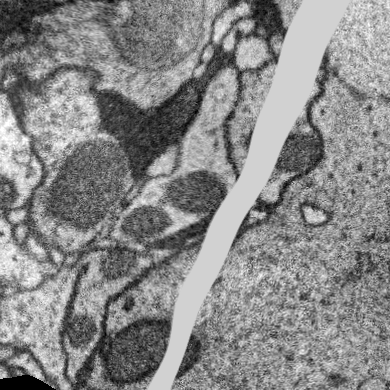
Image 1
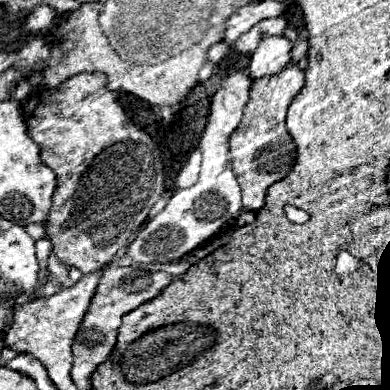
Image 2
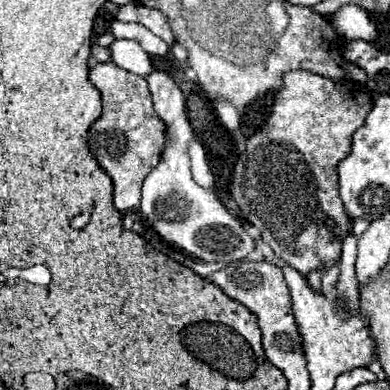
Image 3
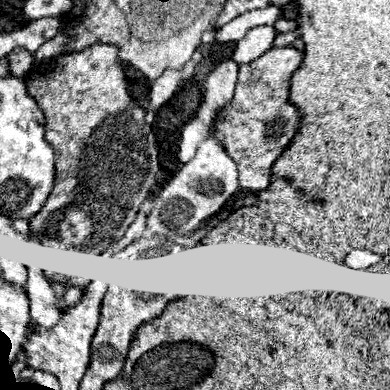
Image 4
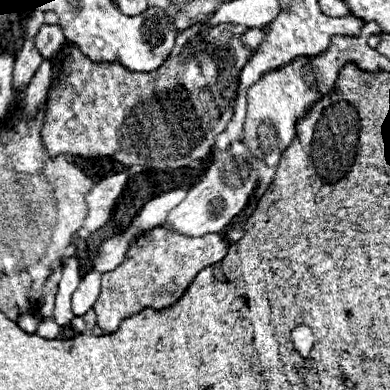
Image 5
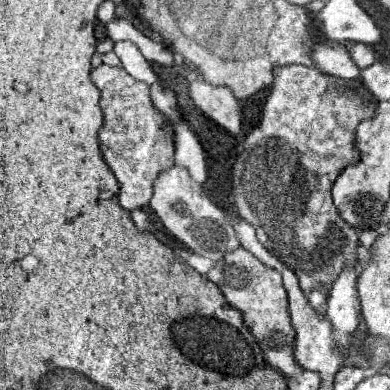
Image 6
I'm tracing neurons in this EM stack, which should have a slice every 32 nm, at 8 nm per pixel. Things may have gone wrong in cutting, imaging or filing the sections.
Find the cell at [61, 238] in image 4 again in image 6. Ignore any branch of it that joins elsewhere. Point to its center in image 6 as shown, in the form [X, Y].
[282, 183]

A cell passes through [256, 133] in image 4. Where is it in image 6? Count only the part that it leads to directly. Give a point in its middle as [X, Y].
[136, 142]

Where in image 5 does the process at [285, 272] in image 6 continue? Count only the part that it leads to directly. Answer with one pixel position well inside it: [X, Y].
[305, 26]

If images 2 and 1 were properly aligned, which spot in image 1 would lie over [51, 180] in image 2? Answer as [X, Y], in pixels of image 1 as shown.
[37, 170]

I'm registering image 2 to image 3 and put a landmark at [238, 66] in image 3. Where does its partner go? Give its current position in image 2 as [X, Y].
[151, 65]

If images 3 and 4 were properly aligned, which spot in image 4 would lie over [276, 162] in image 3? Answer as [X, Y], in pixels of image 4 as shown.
[116, 135]

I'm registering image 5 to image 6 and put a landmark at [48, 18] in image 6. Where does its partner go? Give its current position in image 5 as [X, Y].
[69, 385]

